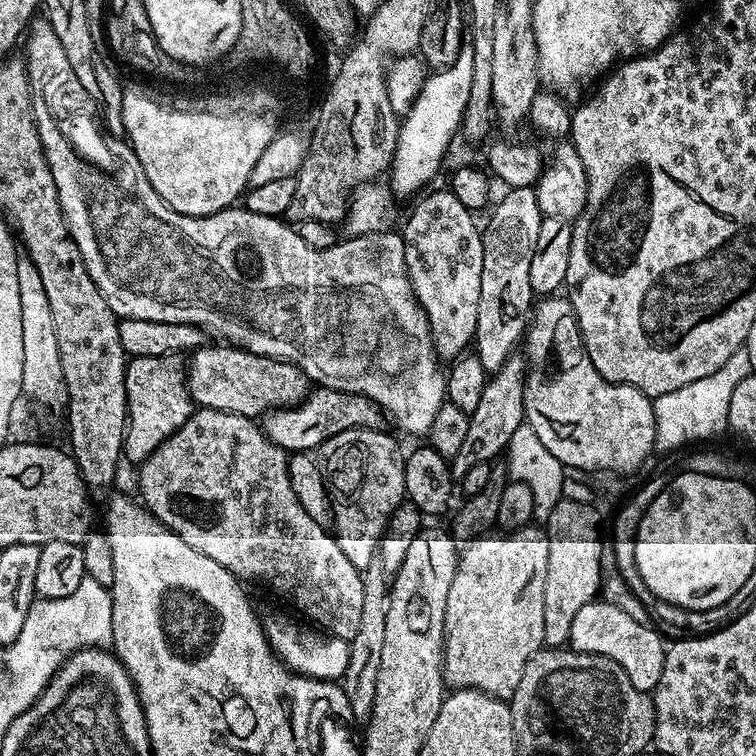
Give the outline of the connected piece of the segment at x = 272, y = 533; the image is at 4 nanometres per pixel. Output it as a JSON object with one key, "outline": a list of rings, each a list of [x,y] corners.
{"outline":[[[197,407],[191,418],[174,435],[166,438],[166,442],[162,442],[162,446],[158,446],[158,450],[154,450],[154,454],[147,456],[143,464],[139,465],[140,492],[144,495],[142,503],[157,520],[161,520],[171,532],[178,534],[178,538],[182,538],[182,542],[186,542],[186,546],[194,546],[194,550],[206,554],[206,558],[214,558],[214,562],[218,562],[218,566],[226,566],[226,570],[230,570],[238,578],[253,576],[254,579],[269,584],[278,595],[285,596],[294,607],[301,608],[309,616],[307,619],[313,625],[332,633],[333,636],[351,642],[354,634],[358,634],[358,622],[362,619],[364,578],[361,569],[353,566],[346,558],[346,554],[342,554],[335,535],[329,529],[318,526],[318,522],[314,522],[314,518],[310,518],[310,514],[306,514],[306,510],[302,510],[302,502],[298,502],[298,494],[294,494],[294,486],[290,482],[288,458],[289,453],[274,442],[270,442],[263,427],[253,417],[228,413],[226,410]]]}

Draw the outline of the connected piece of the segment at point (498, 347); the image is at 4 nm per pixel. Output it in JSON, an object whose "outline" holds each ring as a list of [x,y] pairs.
{"outline":[[[508,188],[500,201],[495,201],[491,209],[492,217],[488,225],[483,225],[482,282],[478,299],[478,322],[474,339],[475,355],[480,357],[482,366],[489,372],[499,372],[501,366],[517,351],[516,343],[521,343],[530,323],[530,313],[534,308],[534,293],[530,286],[530,258],[534,258],[534,246],[538,246],[538,226],[542,219],[535,191],[529,188]]]}

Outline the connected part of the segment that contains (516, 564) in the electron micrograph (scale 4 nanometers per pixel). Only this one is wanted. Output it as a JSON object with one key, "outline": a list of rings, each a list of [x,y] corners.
{"outline":[[[529,526],[509,531],[504,536],[492,536],[485,534],[477,536],[476,539],[467,541],[463,545],[456,561],[456,573],[454,582],[450,582],[450,594],[446,594],[446,618],[444,619],[444,683],[449,689],[473,688],[479,692],[485,692],[496,696],[499,700],[507,701],[518,690],[518,682],[522,682],[522,674],[526,670],[526,662],[545,647],[544,635],[544,595],[546,594],[546,570],[550,562],[550,542],[548,533],[543,527]]]}

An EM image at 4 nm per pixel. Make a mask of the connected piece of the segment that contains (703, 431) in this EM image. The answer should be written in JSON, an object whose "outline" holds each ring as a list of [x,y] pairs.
{"outline":[[[742,347],[734,354],[730,354],[730,358],[726,358],[726,366],[718,366],[714,374],[706,374],[706,378],[698,378],[698,382],[682,386],[682,390],[674,390],[670,394],[655,397],[652,402],[656,419],[655,451],[672,452],[683,444],[692,444],[695,440],[708,440],[720,431],[725,431],[728,428],[730,398],[734,395],[738,382],[753,375],[753,372],[748,349]]]}

